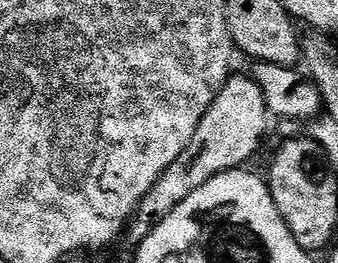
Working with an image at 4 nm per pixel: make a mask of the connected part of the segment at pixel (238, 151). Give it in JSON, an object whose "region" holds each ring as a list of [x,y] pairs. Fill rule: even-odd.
{"region":[[[247,73],[232,74],[221,93],[217,93],[213,105],[209,105],[205,117],[201,117],[201,125],[197,125],[197,133],[193,133],[189,145],[181,149],[181,157],[177,157],[177,161],[173,161],[173,165],[169,165],[169,169],[165,169],[163,176],[155,182],[153,189],[145,193],[135,216],[127,225],[125,239],[132,245],[143,243],[145,237],[149,237],[149,233],[153,233],[153,229],[157,229],[157,225],[165,221],[165,217],[169,217],[169,213],[189,197],[189,193],[197,193],[205,181],[213,181],[213,177],[221,173],[238,171],[250,164],[247,162],[258,153],[267,135],[267,119],[269,112],[265,97],[255,80]]]}

